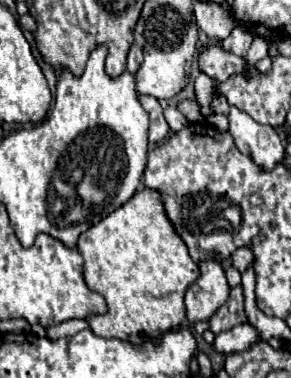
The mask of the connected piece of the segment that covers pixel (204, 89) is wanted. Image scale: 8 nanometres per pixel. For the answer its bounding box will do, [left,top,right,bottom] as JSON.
[194,73,214,117]

